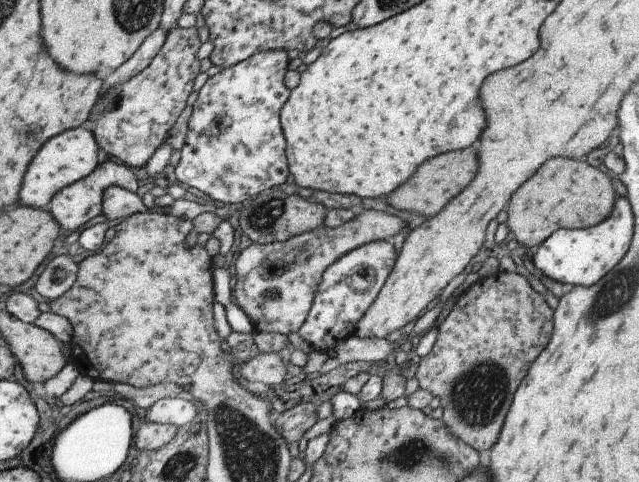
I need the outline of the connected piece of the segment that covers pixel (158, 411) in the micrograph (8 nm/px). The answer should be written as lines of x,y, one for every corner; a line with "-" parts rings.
163,398
140,412
144,423
167,424
175,427
189,423
196,413
191,401
174,398

